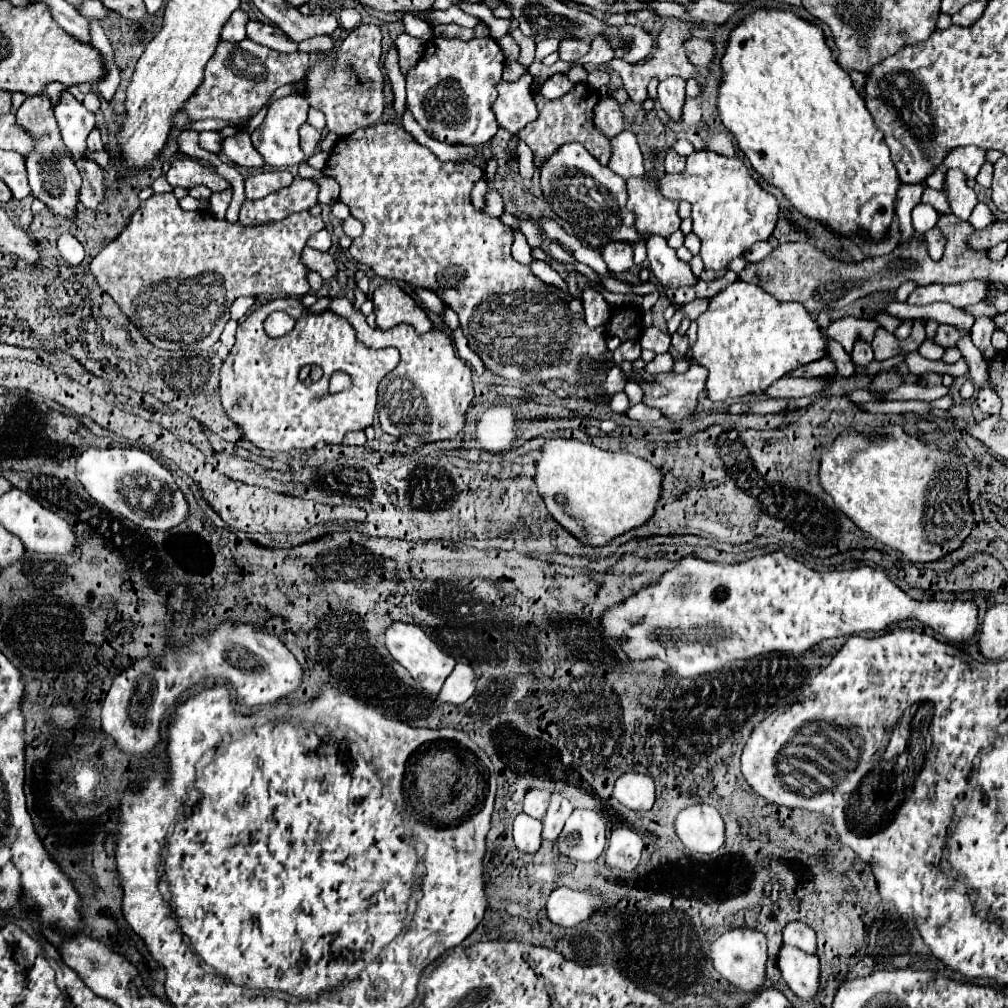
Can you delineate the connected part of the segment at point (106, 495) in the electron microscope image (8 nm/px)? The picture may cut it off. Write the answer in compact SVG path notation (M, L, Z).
M89 448L77 458L77 476L89 496L105 506L111 512L117 512L129 520L133 520L141 528L153 528L153 530L169 530L189 518L189 502L185 500L183 492L177 488L173 472L165 466L161 466L151 454L139 450L139 448Z

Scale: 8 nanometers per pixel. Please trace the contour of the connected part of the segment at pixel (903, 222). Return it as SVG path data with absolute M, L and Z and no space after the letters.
M903 184L897 190L897 204L895 204L895 214L899 216L899 232L901 232L901 240L899 244L903 244L905 240L911 238L913 234L913 226L911 226L911 210L921 202L921 194L923 194L923 184L917 186L909 186Z

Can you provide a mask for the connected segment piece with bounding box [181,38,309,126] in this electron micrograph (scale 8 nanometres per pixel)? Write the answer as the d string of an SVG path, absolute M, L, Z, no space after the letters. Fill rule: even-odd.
M249 38L241 42L225 42L221 40L213 58L209 58L205 66L205 78L195 94L185 102L181 108L191 120L205 120L205 118L219 118L233 126L239 120L253 118L269 96L283 84L303 80L309 70L309 54L307 52L291 52L281 54L261 46Z

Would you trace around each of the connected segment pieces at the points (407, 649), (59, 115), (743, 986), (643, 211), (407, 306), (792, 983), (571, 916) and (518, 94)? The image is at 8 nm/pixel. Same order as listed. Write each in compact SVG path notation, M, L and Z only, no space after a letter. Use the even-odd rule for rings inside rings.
M393 622L387 632L385 632L385 646L389 650L389 654L393 656L393 660L397 664L401 664L411 676L413 680L427 692L437 694L445 682L445 678L449 676L449 672L455 666L455 660L451 656L447 656L425 632L421 626L417 624L405 624L405 622Z
M63 90L59 102L55 104L55 118L71 158L75 162L81 160L87 150L87 136L95 126L95 114L77 102L67 90Z
M739 928L739 930L729 930L727 934L719 936L711 944L711 958L715 970L729 980L737 990L747 992L747 994L757 994L763 990L767 982L767 972L765 972L765 962L767 962L767 940L763 932L751 930L751 928Z
M653 156L653 168L651 172L643 174L641 178L629 178L627 180L627 206L629 210L635 214L635 222L637 222L637 232L639 232L639 240L635 244L635 264L641 266L647 258L645 254L645 236L649 234L659 234L659 236L671 236L675 230L679 230L679 224L681 224L681 218L677 214L677 208L679 208L679 202L673 202L669 198L665 198L661 194L661 176L659 174L659 156Z
M385 282L373 292L373 304L375 304L375 316L377 326L381 330L389 330L397 324L411 324L417 332L425 334L433 328L427 314L415 304L415 300L399 290L399 286ZM421 322L421 328L419 328Z
M781 946L777 964L795 996L801 1000L813 1000L817 996L821 982L821 966L817 956L795 950L793 946Z
M561 886L549 894L545 908L547 908L547 918L553 924L571 928L583 922L595 910L599 910L601 902L587 892Z
M530 74L522 76L517 82L501 82L497 86L499 96L493 104L493 112L497 116L497 124L512 135L523 130L529 122L537 120L537 104L533 102L531 86L533 77Z

